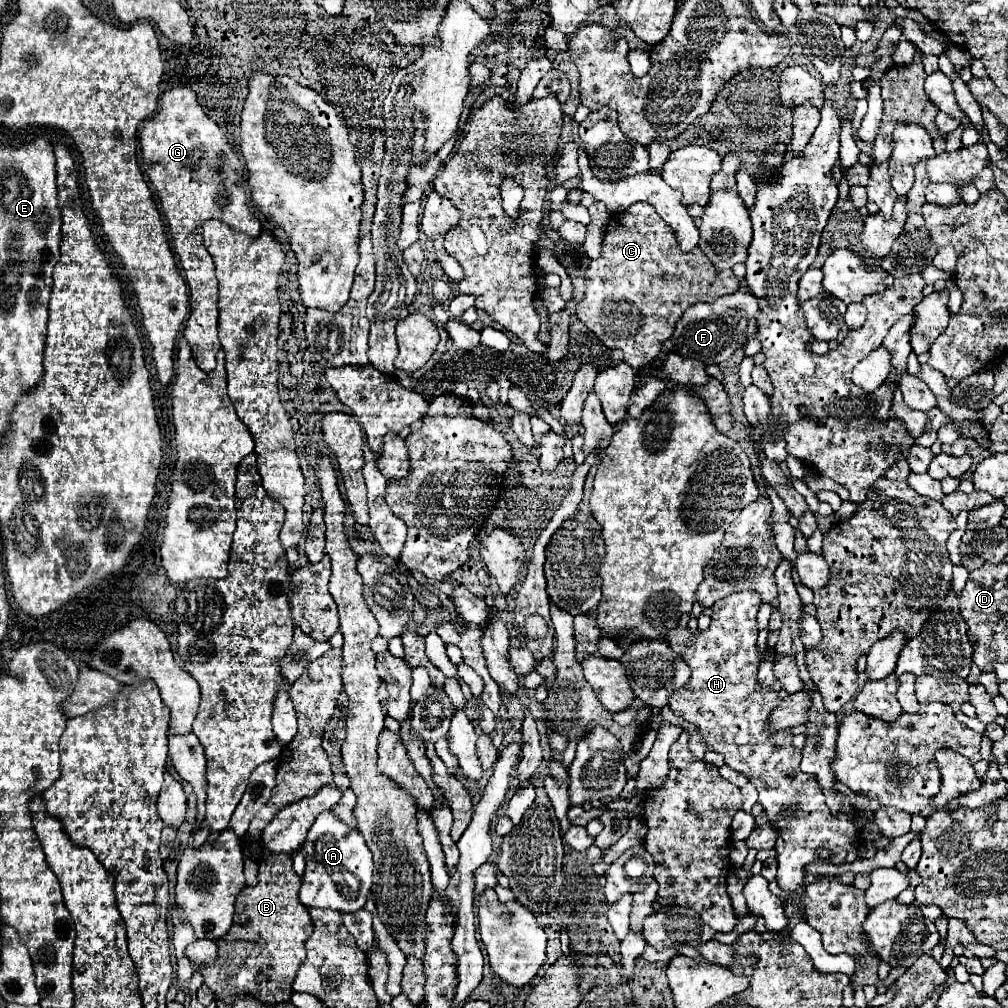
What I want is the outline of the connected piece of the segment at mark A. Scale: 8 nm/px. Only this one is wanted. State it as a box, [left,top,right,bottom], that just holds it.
[300,812,372,910]

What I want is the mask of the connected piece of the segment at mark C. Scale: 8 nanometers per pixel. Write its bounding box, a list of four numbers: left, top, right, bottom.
[576,202,740,370]

